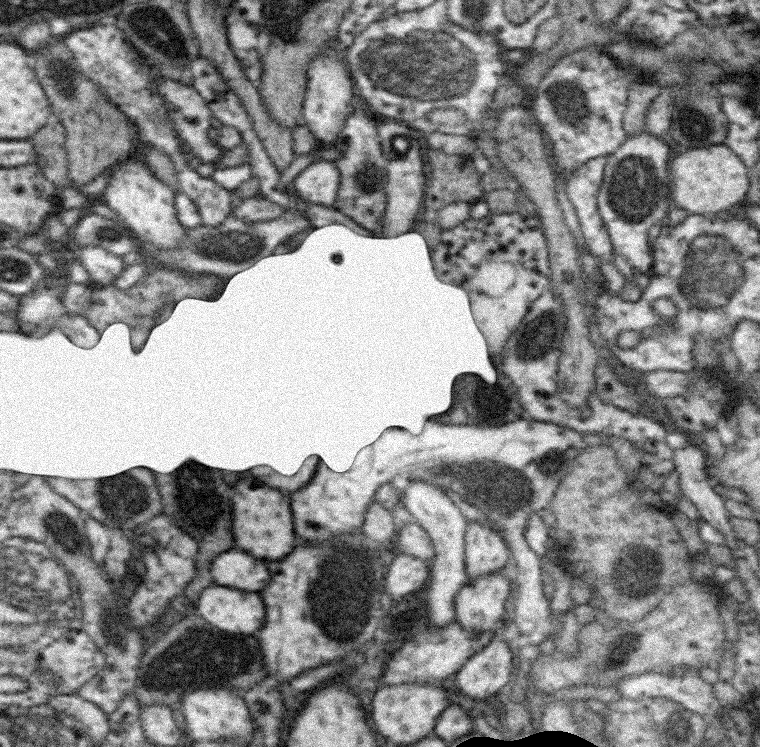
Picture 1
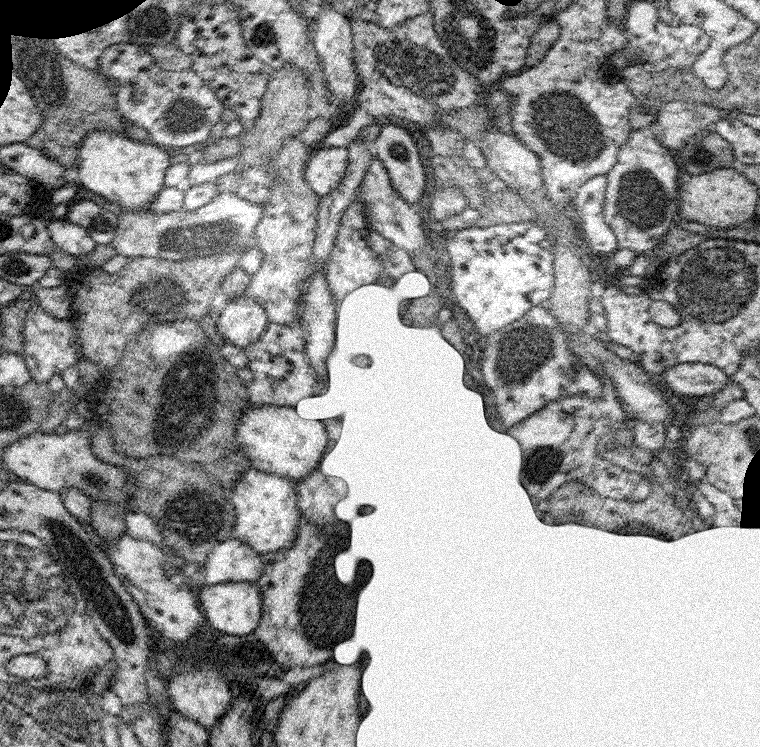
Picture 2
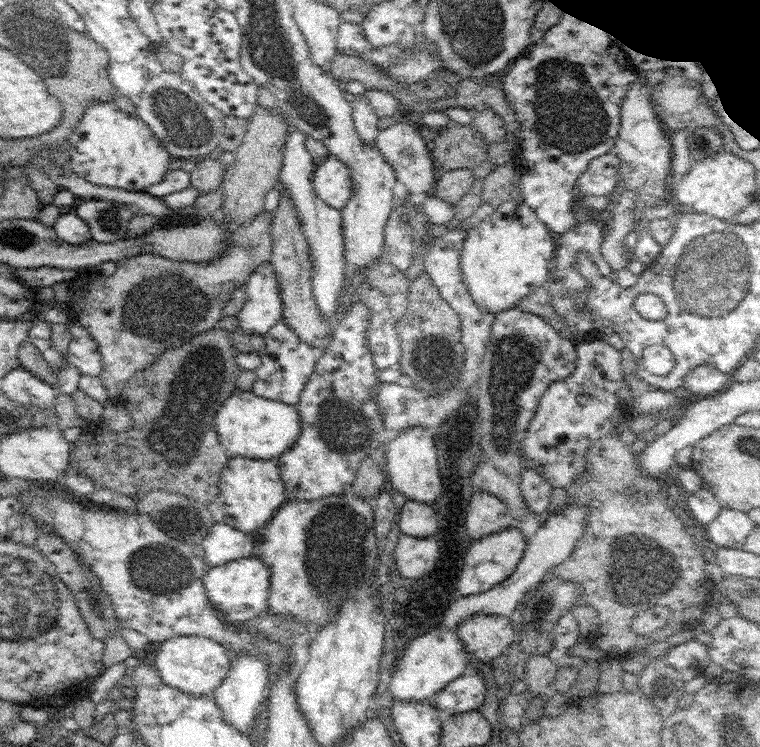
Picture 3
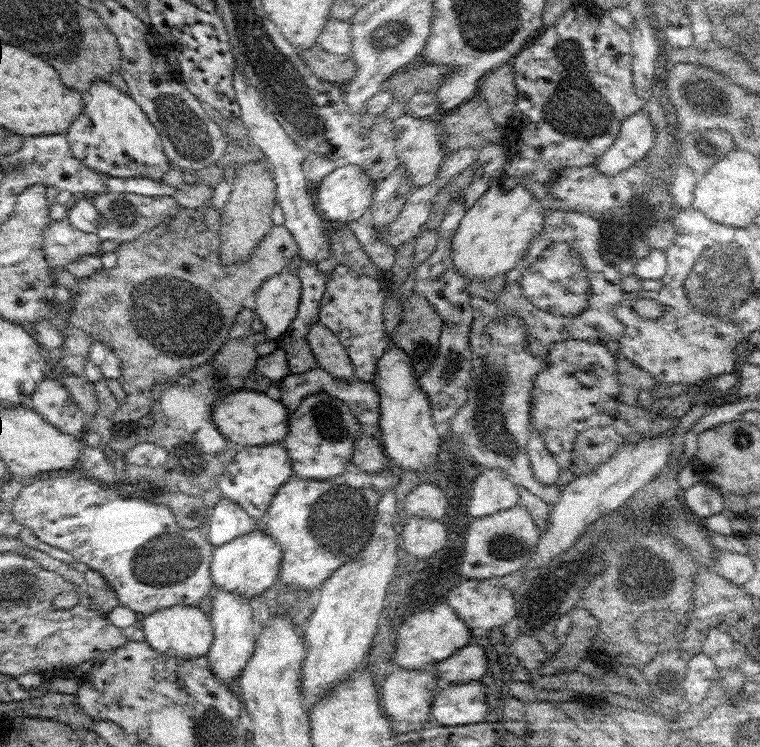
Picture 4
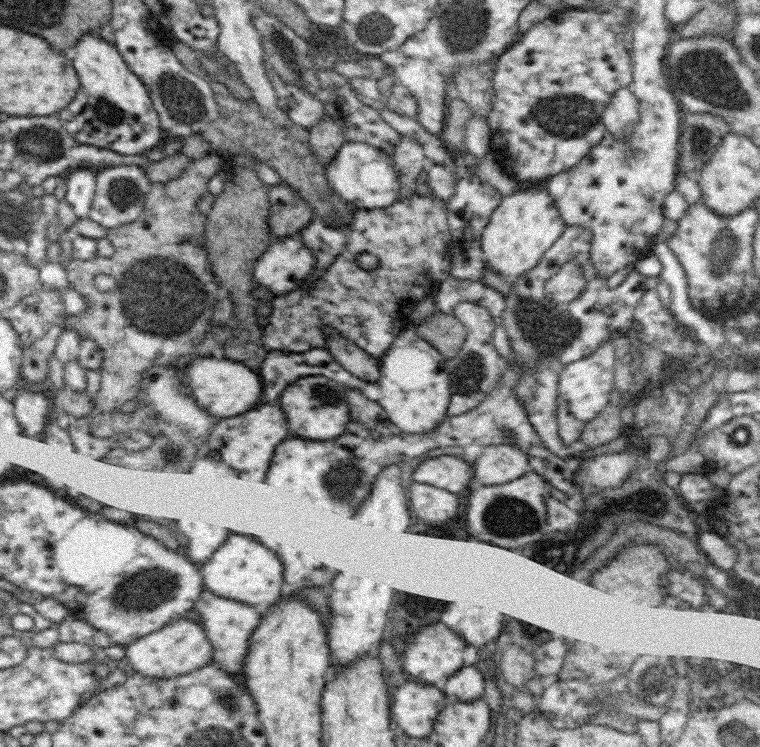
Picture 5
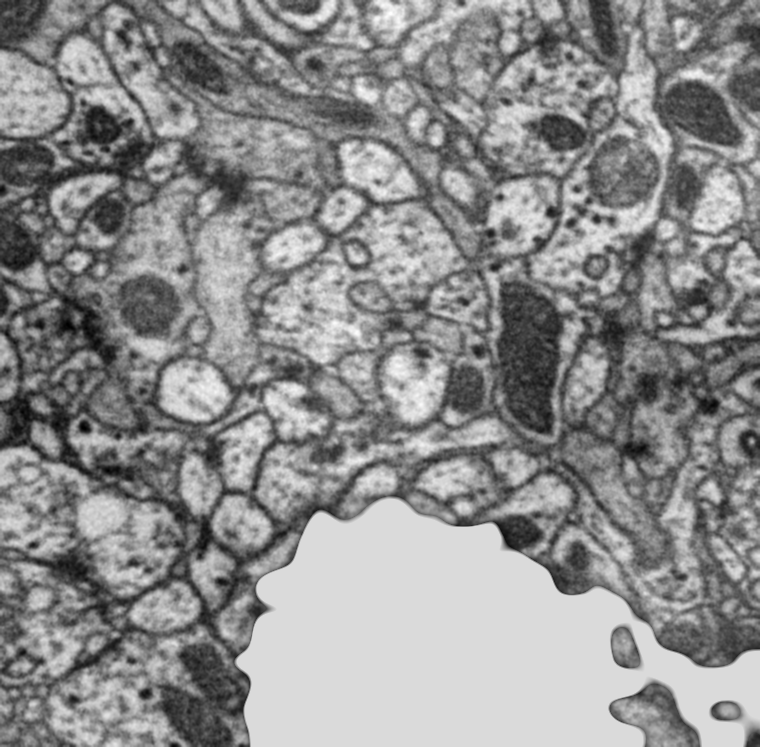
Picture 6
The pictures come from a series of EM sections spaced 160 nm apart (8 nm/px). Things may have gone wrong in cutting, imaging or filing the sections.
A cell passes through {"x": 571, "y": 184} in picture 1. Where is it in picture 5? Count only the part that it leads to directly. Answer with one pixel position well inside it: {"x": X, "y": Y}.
{"x": 624, "y": 112}

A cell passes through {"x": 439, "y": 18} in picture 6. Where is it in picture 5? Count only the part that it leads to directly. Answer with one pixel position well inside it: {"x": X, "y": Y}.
{"x": 476, "y": 22}

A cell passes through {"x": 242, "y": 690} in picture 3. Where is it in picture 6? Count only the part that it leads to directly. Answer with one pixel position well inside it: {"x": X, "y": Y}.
{"x": 213, "y": 571}

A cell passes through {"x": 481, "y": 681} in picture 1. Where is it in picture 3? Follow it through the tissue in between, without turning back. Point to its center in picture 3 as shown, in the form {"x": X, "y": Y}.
{"x": 486, "y": 637}

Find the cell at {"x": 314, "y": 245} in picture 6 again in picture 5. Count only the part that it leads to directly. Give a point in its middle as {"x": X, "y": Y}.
{"x": 282, "y": 270}

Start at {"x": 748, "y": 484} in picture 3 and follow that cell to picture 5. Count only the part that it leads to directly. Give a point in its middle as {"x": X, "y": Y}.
{"x": 739, "y": 444}

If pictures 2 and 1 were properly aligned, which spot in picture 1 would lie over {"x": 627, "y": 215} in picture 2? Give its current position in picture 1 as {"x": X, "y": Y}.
{"x": 624, "y": 200}

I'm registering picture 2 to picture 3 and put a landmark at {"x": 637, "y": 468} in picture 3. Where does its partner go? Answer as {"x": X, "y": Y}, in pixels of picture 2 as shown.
{"x": 635, "y": 458}

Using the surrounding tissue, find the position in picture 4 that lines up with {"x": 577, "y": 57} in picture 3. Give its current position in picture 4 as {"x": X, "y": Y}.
{"x": 589, "y": 40}

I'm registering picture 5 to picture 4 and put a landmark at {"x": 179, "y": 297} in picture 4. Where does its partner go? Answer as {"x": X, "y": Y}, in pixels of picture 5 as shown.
{"x": 172, "y": 276}

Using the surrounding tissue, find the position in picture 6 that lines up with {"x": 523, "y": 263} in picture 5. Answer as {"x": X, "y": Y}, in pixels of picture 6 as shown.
{"x": 517, "y": 261}

